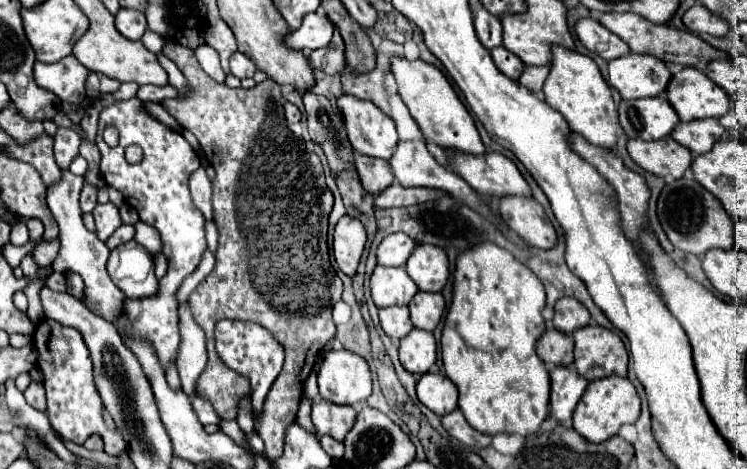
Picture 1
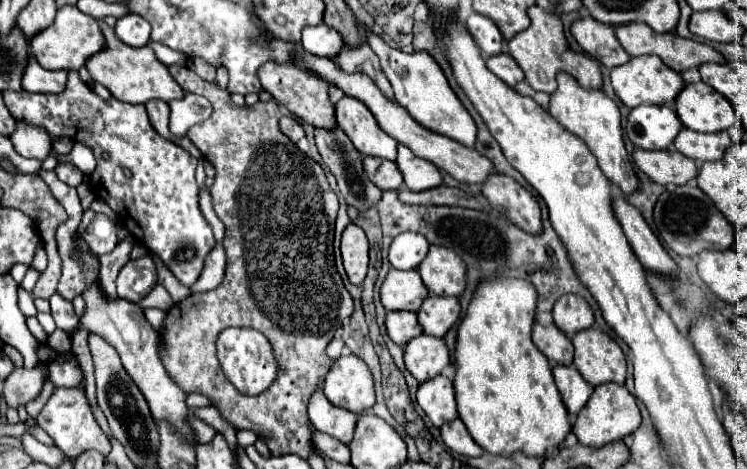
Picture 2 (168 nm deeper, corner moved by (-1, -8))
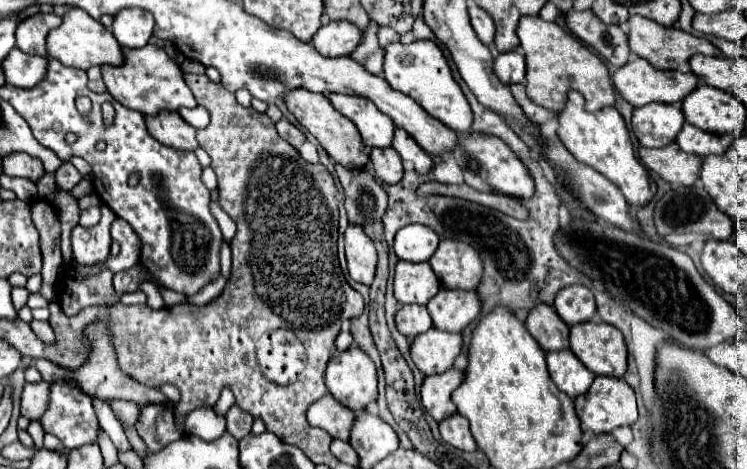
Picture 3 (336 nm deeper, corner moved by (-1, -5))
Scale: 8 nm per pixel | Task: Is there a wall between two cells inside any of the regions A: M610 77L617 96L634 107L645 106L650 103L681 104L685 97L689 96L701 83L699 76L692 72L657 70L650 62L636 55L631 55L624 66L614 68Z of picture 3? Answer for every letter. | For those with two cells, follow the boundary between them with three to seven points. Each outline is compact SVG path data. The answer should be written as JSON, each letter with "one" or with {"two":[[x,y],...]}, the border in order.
{"A":"one"}

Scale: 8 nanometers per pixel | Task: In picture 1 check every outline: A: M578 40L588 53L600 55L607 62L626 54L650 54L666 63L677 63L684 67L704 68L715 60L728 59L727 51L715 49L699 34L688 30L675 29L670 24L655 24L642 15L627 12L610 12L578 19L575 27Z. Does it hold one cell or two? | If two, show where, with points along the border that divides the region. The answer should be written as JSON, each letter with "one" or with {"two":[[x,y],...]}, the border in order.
{"A":{"two":[[598,16],[598,19],[614,32],[631,51]]}}

